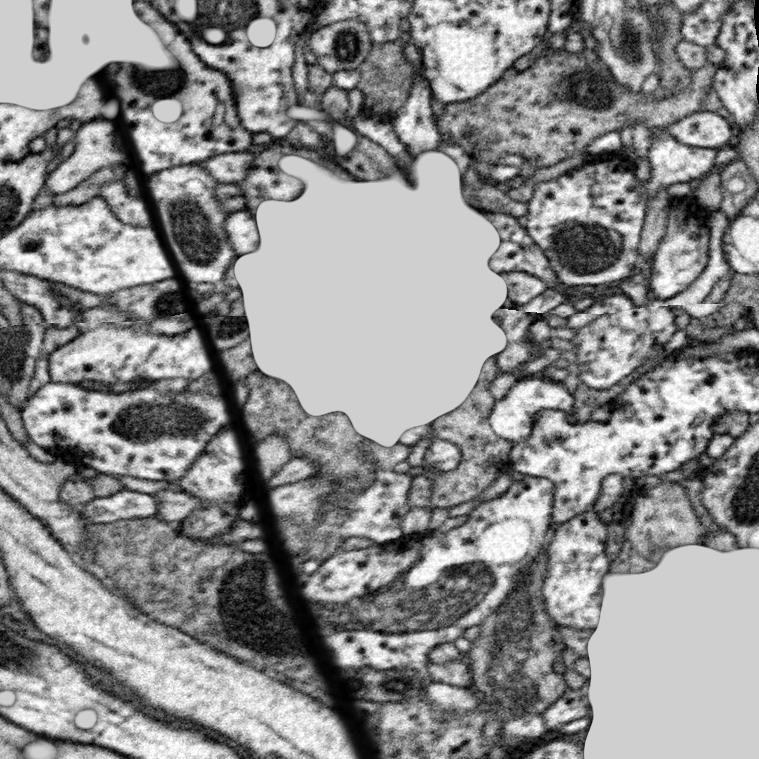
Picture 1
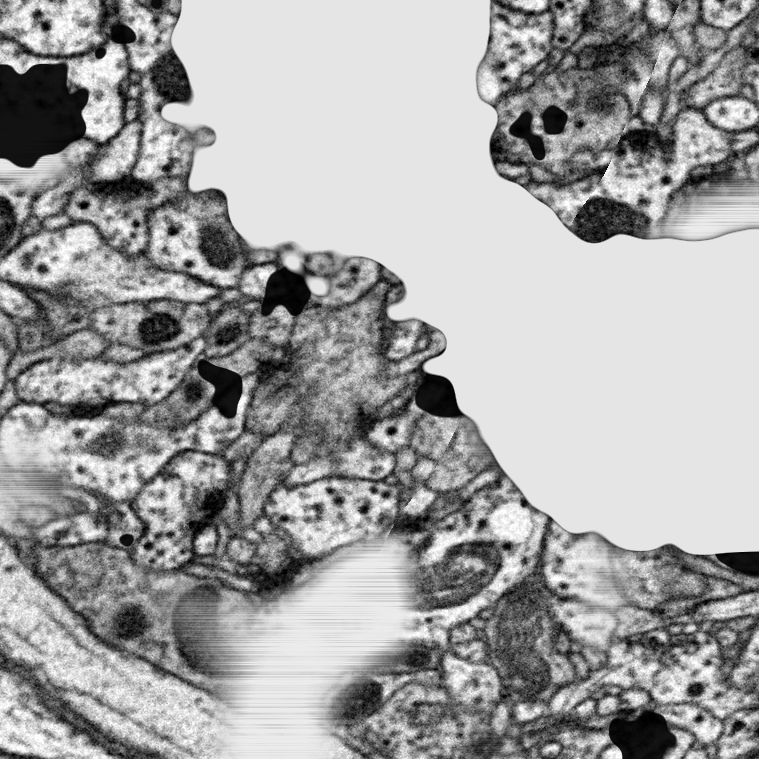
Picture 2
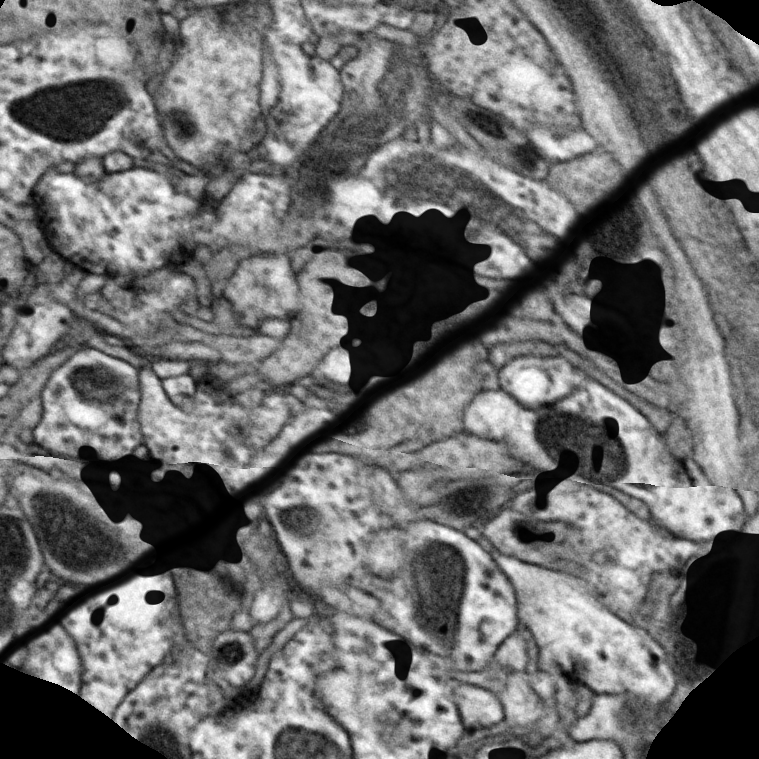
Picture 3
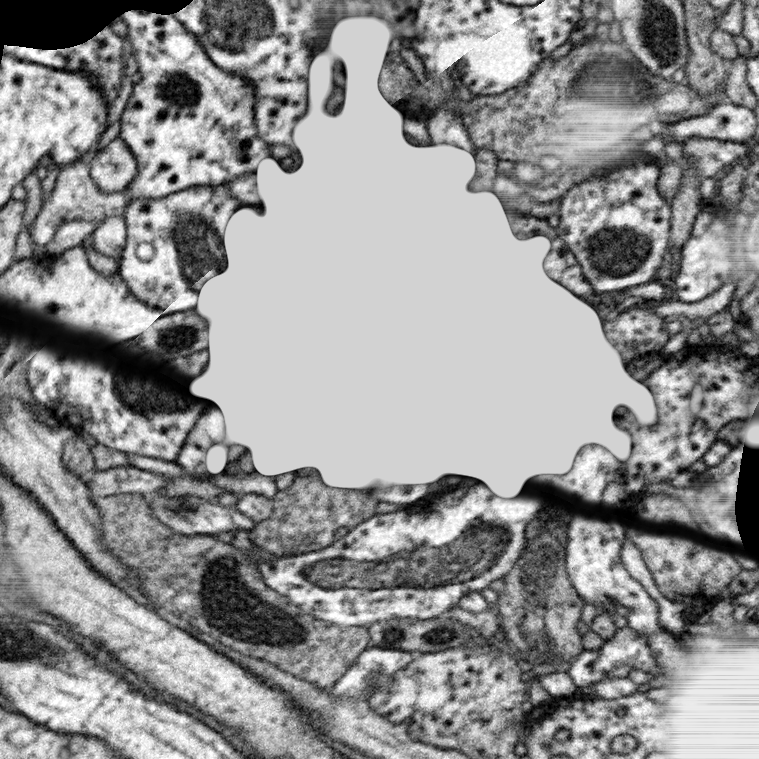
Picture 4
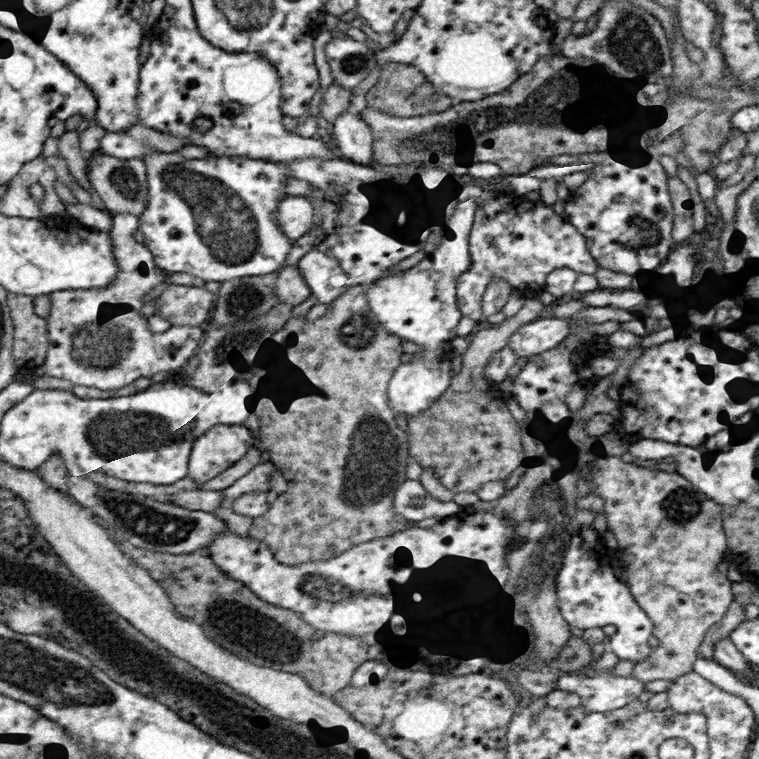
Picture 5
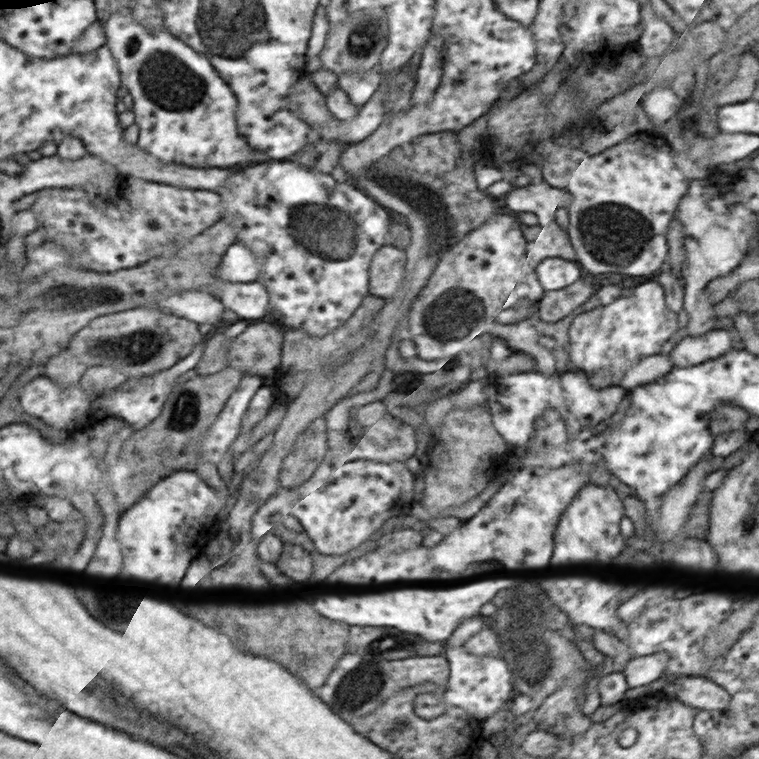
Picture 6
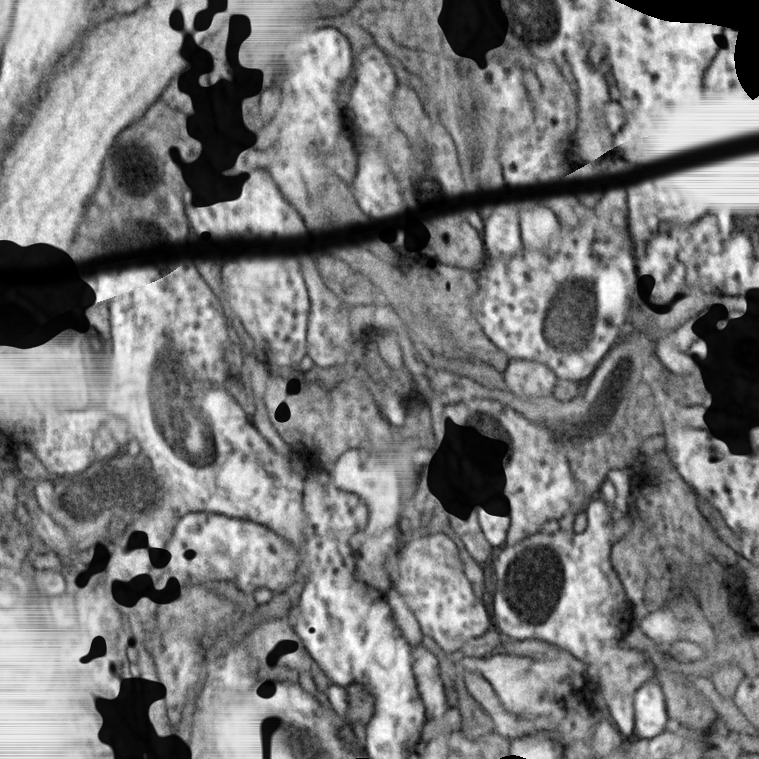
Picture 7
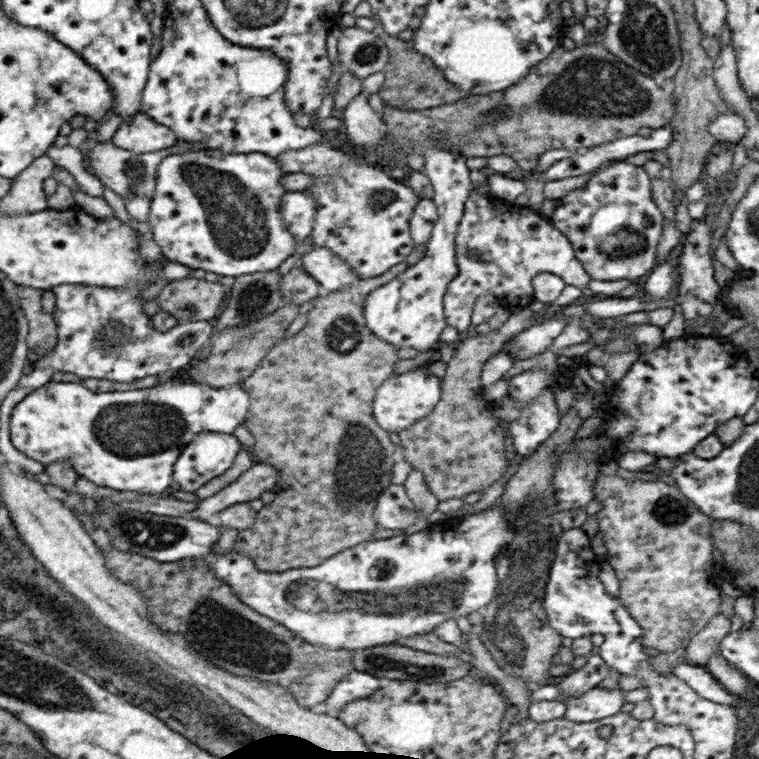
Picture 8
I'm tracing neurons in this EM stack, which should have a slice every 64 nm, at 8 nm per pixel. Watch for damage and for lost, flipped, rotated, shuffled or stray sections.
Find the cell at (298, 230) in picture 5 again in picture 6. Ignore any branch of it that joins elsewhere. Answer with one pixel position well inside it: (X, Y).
(238, 264)

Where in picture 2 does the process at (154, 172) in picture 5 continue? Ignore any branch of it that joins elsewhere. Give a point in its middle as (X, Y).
(195, 237)

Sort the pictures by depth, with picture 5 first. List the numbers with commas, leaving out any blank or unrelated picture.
5, 8, 3, 4, 1, 2, 7, 6

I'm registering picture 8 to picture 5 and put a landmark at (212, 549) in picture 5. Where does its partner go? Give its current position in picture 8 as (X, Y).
(200, 556)

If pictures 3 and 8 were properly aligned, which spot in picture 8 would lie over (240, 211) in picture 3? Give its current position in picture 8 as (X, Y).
(580, 468)

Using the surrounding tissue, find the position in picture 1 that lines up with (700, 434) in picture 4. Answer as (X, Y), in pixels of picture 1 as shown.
(702, 428)

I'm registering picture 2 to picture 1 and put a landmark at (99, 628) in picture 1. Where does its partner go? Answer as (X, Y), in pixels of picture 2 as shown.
(63, 650)

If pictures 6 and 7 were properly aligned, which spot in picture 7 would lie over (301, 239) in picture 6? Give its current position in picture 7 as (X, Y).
(561, 289)

